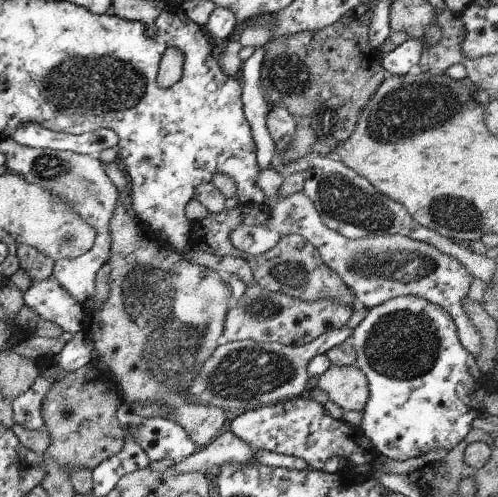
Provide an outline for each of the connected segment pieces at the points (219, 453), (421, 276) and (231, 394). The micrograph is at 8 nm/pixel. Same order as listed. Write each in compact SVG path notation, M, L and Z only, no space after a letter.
M226 429L214 442L202 448L200 452L192 453L183 460L174 464L176 472L205 472L211 466L224 466L224 464L242 464L246 466L253 460L255 451L244 440L236 438Z
M264 168L260 170L258 186L264 192L263 207L270 214L270 222L258 224L258 226L240 225L236 230L232 230L230 242L234 248L260 256L272 250L284 236L291 234L303 236L318 249L322 260L334 272L337 272L338 276L341 276L360 306L369 310L394 297L406 295L414 295L426 302L437 304L453 318L462 346L474 358L478 358L478 354L482 352L482 336L463 311L462 306L462 300L470 292L470 285L474 278L466 270L464 264L460 264L454 256L442 254L431 244L401 234L370 234L364 238L346 238L322 222L314 202L303 191L292 197L280 198L278 192L281 191L284 179L285 175L281 173L280 169Z
M346 325L299 347L280 343L259 343L254 339L218 346L214 356L206 360L201 372L192 380L186 400L191 405L214 406L225 412L234 408L248 411L250 408L272 406L276 402L303 396L313 384L307 370L308 362L313 356L325 355L332 348L349 340L352 331Z

